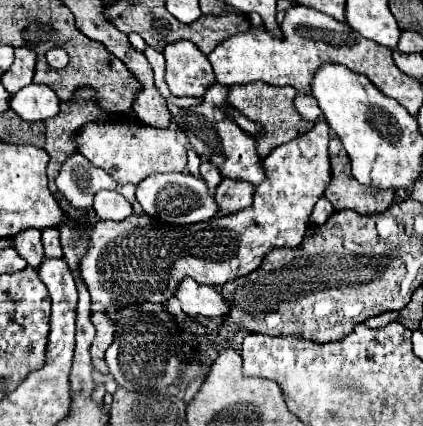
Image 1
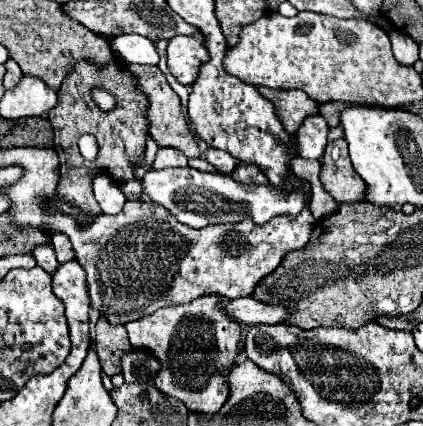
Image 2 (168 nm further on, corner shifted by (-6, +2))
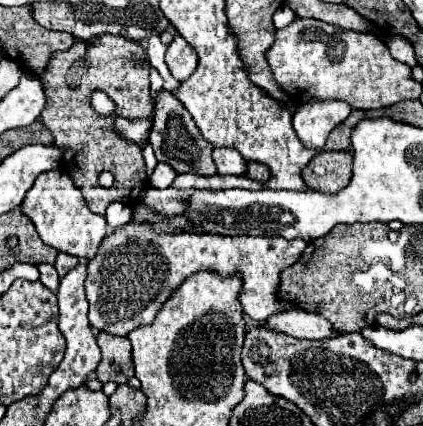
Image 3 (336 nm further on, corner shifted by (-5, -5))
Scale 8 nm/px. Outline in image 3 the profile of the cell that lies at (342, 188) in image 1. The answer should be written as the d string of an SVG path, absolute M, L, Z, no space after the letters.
M321 151L309 161L301 175L309 189L335 195L343 191L351 179L351 153Z

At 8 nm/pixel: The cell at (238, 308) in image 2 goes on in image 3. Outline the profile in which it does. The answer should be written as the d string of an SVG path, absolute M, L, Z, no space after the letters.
M303 309L275 313L265 321L265 325L277 333L287 333L297 339L325 339L335 335L327 319L315 313L307 313Z

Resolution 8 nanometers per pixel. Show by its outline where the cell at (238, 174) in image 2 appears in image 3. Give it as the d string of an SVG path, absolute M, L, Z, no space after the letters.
M249 161L247 163L247 173L245 173L249 179L253 181L259 181L259 183L265 183L269 179L269 169L261 163L255 163L255 161Z

